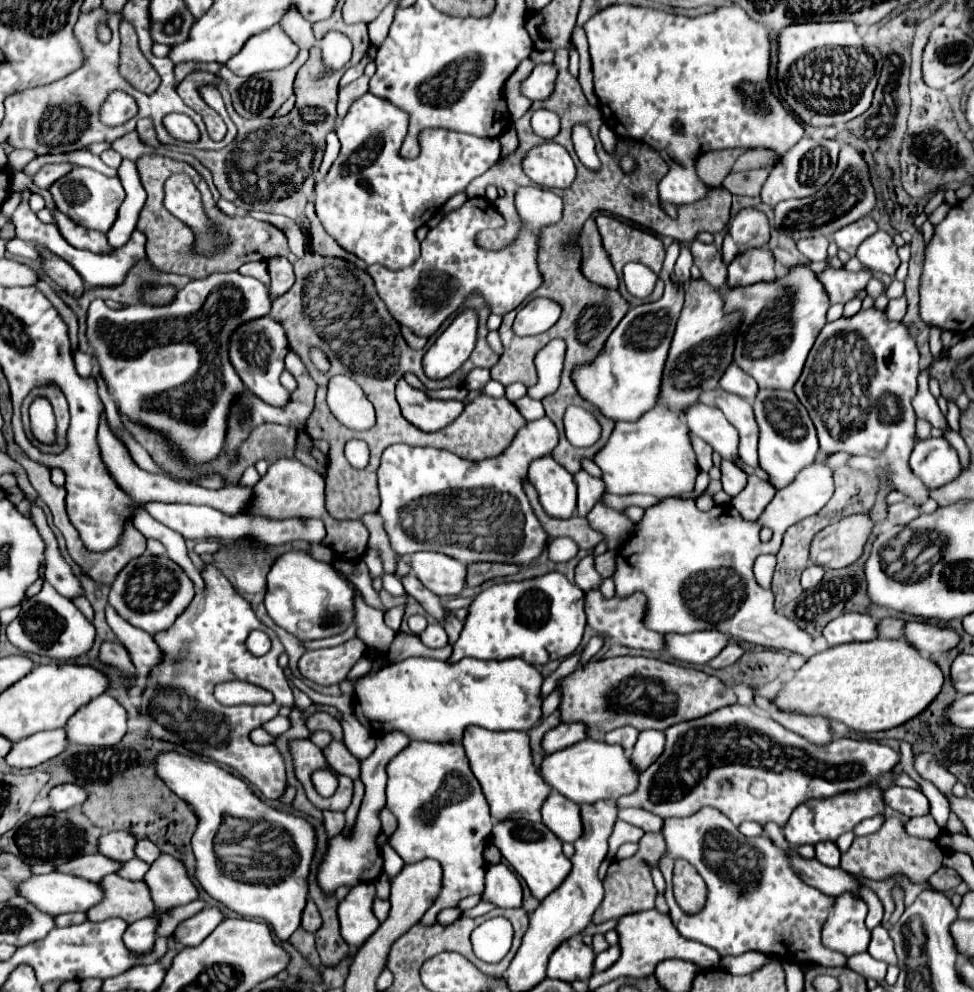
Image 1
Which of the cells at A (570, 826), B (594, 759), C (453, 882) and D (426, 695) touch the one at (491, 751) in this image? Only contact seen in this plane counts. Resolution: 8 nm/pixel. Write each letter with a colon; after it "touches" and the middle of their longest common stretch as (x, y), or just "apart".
A: touches (542, 806)
B: touches (545, 780)
C: touches (477, 780)
D: touches (490, 730)

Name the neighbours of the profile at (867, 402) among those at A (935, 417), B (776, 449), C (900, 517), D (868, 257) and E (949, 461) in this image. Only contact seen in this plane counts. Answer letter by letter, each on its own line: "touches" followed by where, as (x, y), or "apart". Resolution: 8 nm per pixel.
A: touches (914, 396)
B: touches (810, 419)
C: touches (913, 503)
D: apart
E: touches (912, 470)

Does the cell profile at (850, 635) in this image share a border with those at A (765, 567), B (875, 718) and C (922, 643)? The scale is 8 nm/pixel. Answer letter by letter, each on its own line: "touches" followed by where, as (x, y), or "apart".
A: apart
B: touches (853, 641)
C: apart

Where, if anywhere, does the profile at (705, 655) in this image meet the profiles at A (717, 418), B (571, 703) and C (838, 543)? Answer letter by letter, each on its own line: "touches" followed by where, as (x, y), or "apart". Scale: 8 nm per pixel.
A: apart
B: touches (683, 663)
C: apart

